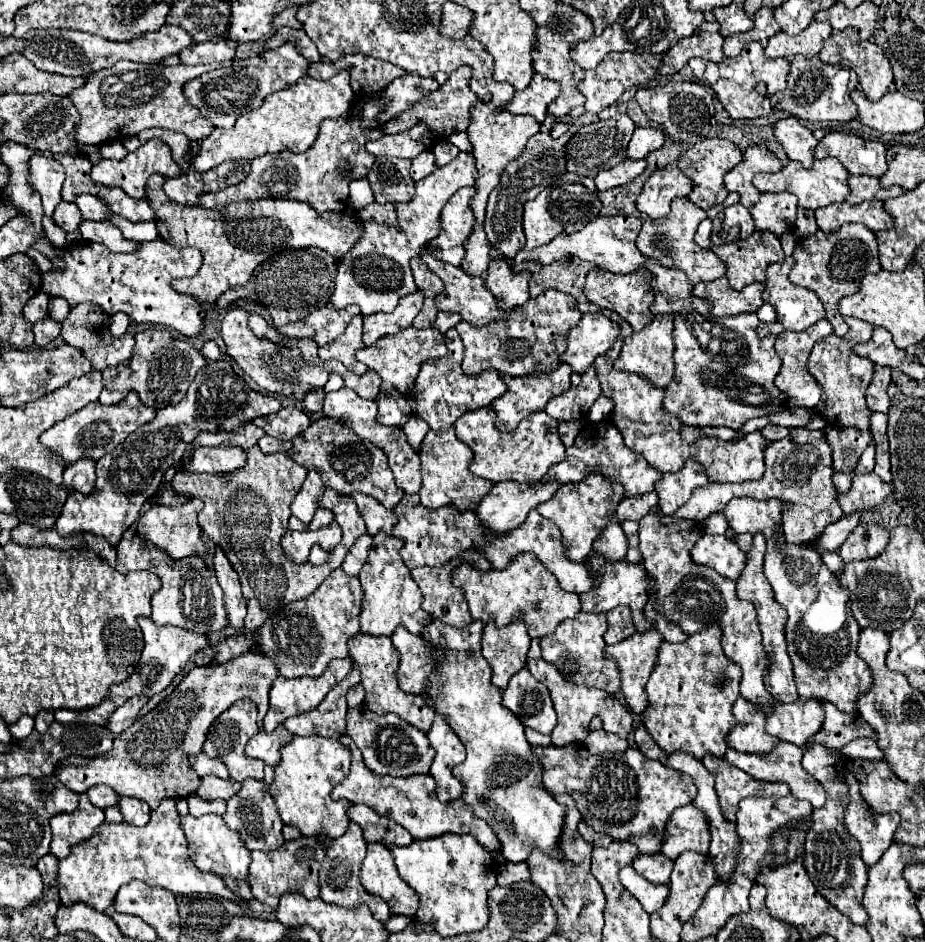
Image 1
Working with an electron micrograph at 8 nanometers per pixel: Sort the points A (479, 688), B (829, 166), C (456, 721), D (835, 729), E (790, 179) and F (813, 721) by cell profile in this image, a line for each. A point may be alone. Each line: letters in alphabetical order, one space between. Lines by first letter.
A C
B E
D
F

